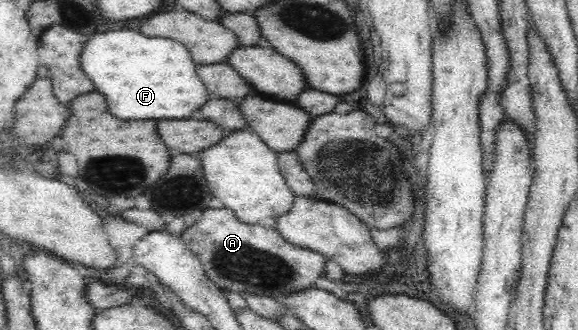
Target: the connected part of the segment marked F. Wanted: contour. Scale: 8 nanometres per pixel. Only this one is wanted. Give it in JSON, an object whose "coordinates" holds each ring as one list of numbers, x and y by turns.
{"coordinates":[[131,29,95,33,87,37,79,64,95,91,105,95,111,115,119,119,183,119,211,97,195,72,191,54,174,39,151,37]]}

